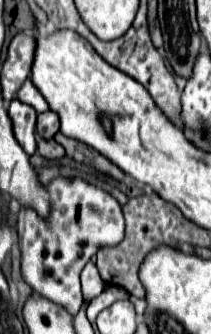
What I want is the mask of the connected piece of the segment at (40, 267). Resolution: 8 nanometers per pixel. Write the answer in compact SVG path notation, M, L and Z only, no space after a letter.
M58 176L46 186L46 190L50 194L50 214L46 218L42 218L34 208L30 210L22 208L22 228L20 228L22 278L34 292L66 306L72 314L76 314L84 300L80 288L80 272L102 246L118 246L124 240L124 214L120 202L110 192L82 178Z

